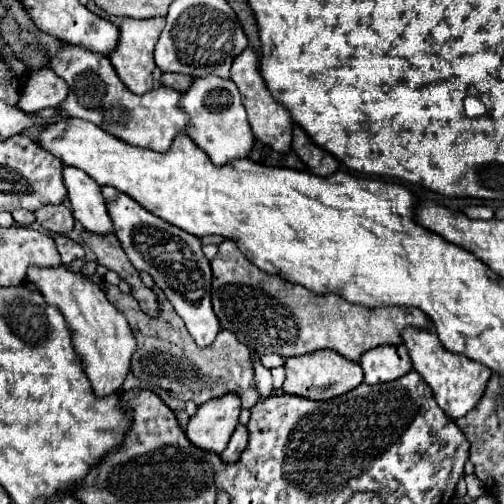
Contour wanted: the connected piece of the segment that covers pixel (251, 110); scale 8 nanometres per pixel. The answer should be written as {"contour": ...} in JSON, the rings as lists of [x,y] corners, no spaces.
{"contour":[[[246,47],[240,57],[234,59],[232,63],[232,69],[230,69],[230,79],[236,83],[236,87],[240,89],[240,95],[242,95],[242,103],[248,111],[248,121],[250,121],[250,127],[252,127],[252,133],[258,141],[270,145],[274,151],[280,151],[280,153],[286,153],[290,151],[290,145],[292,145],[292,119],[290,119],[290,113],[286,111],[284,105],[280,105],[268,91],[266,83],[264,83],[264,77],[260,75],[260,63],[258,63],[258,57],[256,53]]]}

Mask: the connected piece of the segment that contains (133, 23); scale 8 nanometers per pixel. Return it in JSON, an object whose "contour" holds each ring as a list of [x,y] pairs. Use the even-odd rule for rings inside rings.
{"contour":[[[124,17],[118,31],[120,31],[120,43],[116,45],[116,51],[112,55],[108,55],[110,63],[114,65],[118,77],[122,79],[122,83],[136,95],[140,93],[148,93],[154,87],[154,79],[152,79],[152,71],[156,67],[154,63],[154,45],[158,41],[160,31],[164,29],[164,17],[152,17],[152,19],[132,19],[132,17]]]}

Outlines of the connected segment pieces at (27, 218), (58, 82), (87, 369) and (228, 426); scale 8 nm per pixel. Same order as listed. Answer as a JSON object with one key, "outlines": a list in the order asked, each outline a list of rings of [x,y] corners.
{"outlines":[[[[14,209],[12,217],[18,225],[32,225],[34,223],[34,211],[26,211],[26,209]]],[[[44,67],[40,71],[30,71],[22,81],[18,109],[24,113],[38,113],[46,107],[58,107],[68,95],[64,79],[60,79],[52,69]]],[[[68,265],[58,267],[28,267],[26,279],[38,287],[44,301],[60,309],[72,331],[72,345],[82,363],[82,369],[92,385],[94,395],[106,397],[122,389],[130,369],[130,357],[136,351],[136,339],[126,323],[126,317],[106,299],[104,291],[88,277],[74,273]]],[[[228,393],[220,399],[210,399],[208,403],[200,405],[198,411],[190,417],[186,437],[194,447],[220,455],[226,449],[238,425],[238,415],[240,415],[238,395]]]]}

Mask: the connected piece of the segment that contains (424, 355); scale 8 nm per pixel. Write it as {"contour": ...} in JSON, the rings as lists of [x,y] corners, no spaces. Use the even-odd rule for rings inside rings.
{"contour":[[[406,327],[402,331],[402,343],[408,349],[412,367],[432,387],[436,403],[444,409],[444,413],[448,417],[452,417],[452,419],[464,417],[468,411],[472,411],[476,407],[476,403],[480,401],[480,397],[484,393],[484,387],[486,387],[486,383],[488,383],[488,379],[492,375],[492,371],[488,371],[488,367],[468,359],[466,355],[456,355],[456,353],[448,351],[440,343],[436,331]]]}

